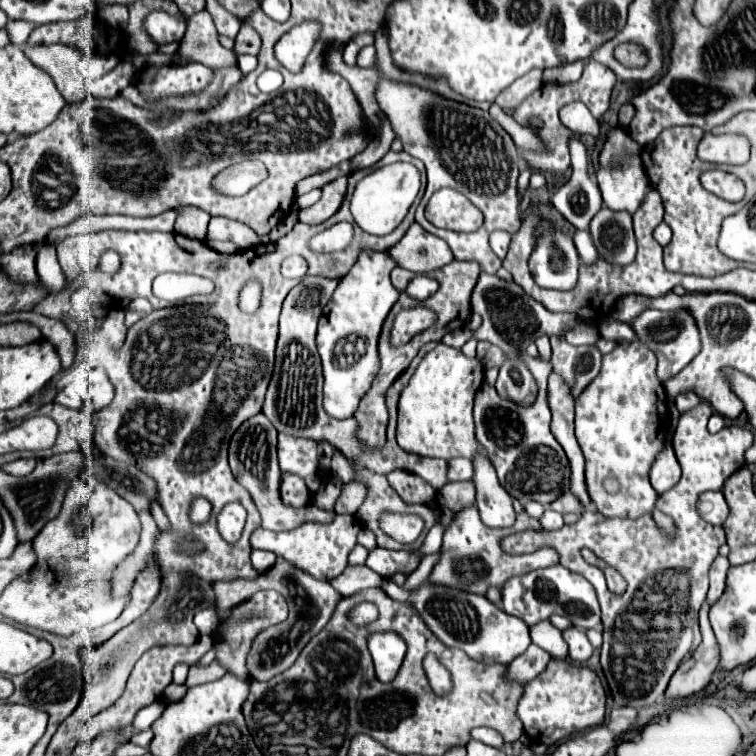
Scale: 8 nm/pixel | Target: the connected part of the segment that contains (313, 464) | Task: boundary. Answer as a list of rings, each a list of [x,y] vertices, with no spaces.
[[[278,434],[280,470],[308,478],[318,470],[318,444],[308,438]]]

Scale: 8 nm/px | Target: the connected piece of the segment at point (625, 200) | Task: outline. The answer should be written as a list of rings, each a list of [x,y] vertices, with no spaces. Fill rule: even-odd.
[[[626,158],[618,168],[600,168],[596,176],[604,204],[614,212],[634,214],[652,186],[638,158]]]

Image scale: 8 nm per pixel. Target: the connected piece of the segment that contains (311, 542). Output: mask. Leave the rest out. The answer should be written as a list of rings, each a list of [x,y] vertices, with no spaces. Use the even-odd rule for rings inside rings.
[[[338,514],[332,524],[304,524],[292,532],[270,532],[258,528],[250,536],[250,544],[262,550],[272,550],[278,556],[292,562],[294,566],[310,572],[314,578],[330,582],[348,566],[348,554],[356,546],[356,534],[360,528],[362,526],[360,522],[356,522],[354,516]]]

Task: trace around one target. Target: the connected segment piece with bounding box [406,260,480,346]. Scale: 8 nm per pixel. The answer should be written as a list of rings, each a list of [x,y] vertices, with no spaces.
[[[454,260],[452,264],[440,268],[440,270],[436,272],[436,280],[440,282],[438,292],[436,292],[434,296],[430,296],[428,300],[422,302],[422,306],[426,306],[426,308],[434,310],[436,314],[440,314],[440,328],[426,328],[426,330],[418,332],[406,346],[412,346],[412,344],[418,346],[418,344],[416,344],[416,338],[422,340],[424,344],[428,344],[428,342],[432,342],[432,340],[440,342],[442,336],[450,330],[448,324],[450,324],[452,320],[458,318],[458,314],[460,314],[460,306],[462,306],[462,326],[464,326],[466,320],[470,318],[470,294],[472,294],[472,290],[474,290],[474,284],[476,284],[478,274],[480,274],[480,268],[478,268],[476,262],[458,262],[458,260]]]

